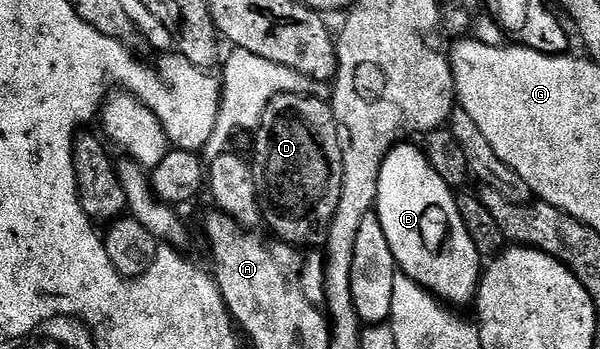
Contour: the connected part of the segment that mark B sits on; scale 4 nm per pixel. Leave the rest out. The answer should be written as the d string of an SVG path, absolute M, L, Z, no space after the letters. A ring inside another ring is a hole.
M412 141L397 143L382 165L374 213L382 221L386 241L390 241L390 253L394 253L396 266L403 274L415 280L425 290L431 291L445 304L471 304L476 297L476 288L480 285L482 257L478 249L474 249L474 241L470 241L466 225L462 225L462 213L458 213L453 188L448 187L446 181L442 181L442 177L438 177L423 150L417 144L415 147L408 142Z

